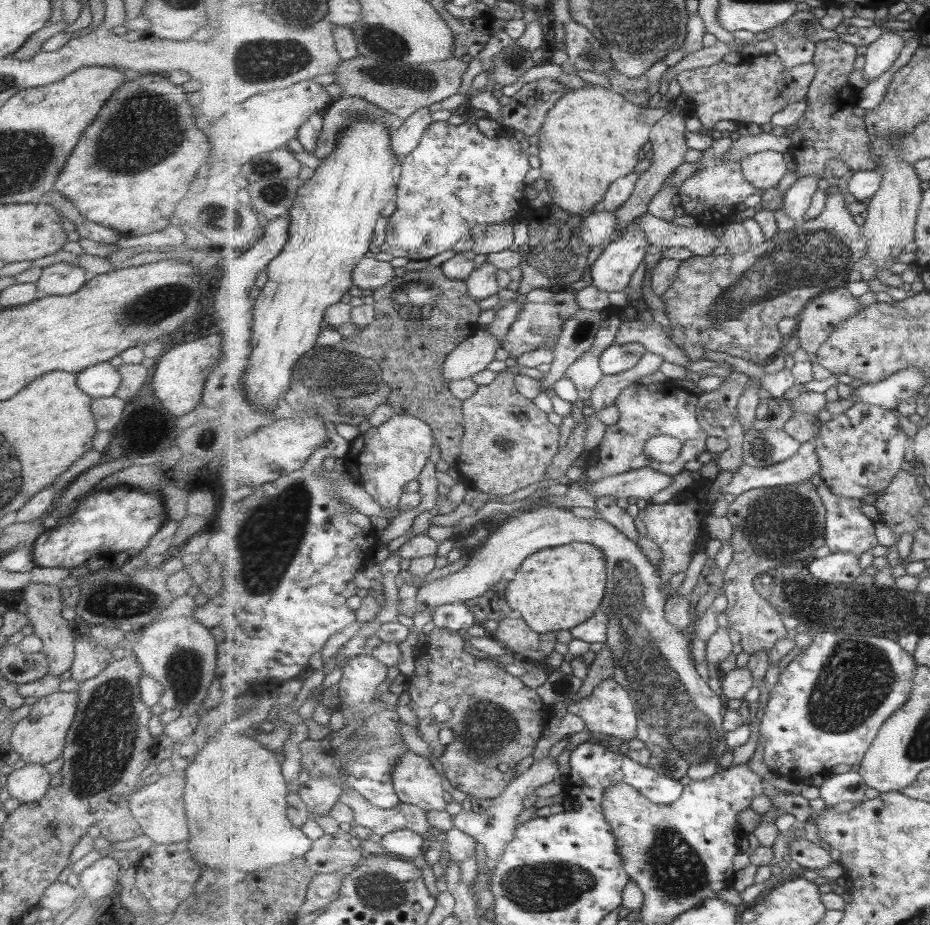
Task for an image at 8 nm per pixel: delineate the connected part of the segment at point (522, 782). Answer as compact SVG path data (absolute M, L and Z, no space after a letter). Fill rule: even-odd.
M547 756L542 760L535 760L529 769L507 785L504 793L494 799L492 801L493 805L490 805L484 813L478 813L474 810L467 812L461 810L454 815L455 827L470 834L477 842L482 844L486 851L487 858L490 858L490 862L495 864L495 866L498 864L503 854L505 854L505 847L515 839L518 826L520 825L518 823L518 816L526 809L525 804L523 804L525 797L535 794L537 788L541 788L541 786L545 786L545 784L557 780L559 766L556 760L557 759Z

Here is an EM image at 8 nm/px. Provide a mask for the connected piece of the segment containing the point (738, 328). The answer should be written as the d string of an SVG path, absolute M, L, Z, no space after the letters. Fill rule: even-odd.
M841 192L828 196L826 208L818 218L797 222L790 231L780 232L772 242L765 240L752 245L749 252L731 254L718 252L693 256L682 261L671 288L661 296L670 321L670 339L689 357L691 362L705 359L705 352L727 353L753 363L764 364L785 346L786 337L779 334L779 320L787 316L798 319L800 312L814 298L841 288L859 266L861 258L868 259L868 239L861 233L853 213L848 214L847 202Z

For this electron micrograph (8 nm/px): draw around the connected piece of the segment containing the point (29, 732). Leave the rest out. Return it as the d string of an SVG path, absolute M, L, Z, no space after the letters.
M77 690L72 692L53 692L36 700L27 716L17 721L11 731L9 742L13 750L26 764L47 764L62 753L65 735L69 730L77 710Z

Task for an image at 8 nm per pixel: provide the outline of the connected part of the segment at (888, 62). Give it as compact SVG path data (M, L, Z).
M887 29L874 43L871 43L865 53L866 64L863 68L863 76L867 81L875 82L891 66L895 66L907 43L908 40L896 29Z

